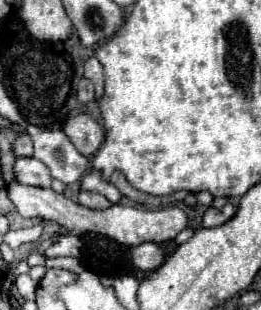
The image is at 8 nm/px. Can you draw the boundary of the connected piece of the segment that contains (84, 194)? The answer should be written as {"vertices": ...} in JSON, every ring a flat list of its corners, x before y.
{"vertices":[[79,191,79,197,77,201,89,209,107,209,111,203,99,195,99,193,93,193,93,191]]}

